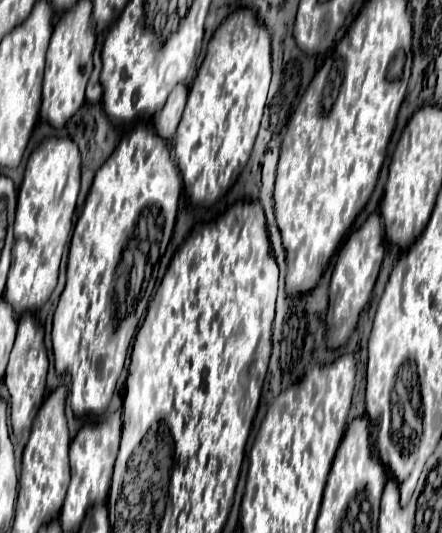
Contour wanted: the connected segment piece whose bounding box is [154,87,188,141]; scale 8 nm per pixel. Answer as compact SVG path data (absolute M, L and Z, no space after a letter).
M174 87L164 109L156 115L154 127L156 127L156 133L162 135L162 139L170 141L176 135L176 127L186 107L186 97L188 97L188 87Z

